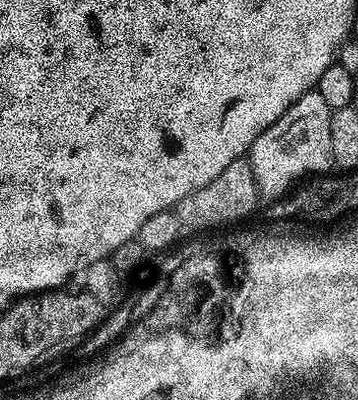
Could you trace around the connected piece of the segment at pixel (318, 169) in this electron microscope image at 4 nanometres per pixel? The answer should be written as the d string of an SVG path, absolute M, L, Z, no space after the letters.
M314 90L304 92L284 111L282 118L274 122L274 126L258 134L258 138L248 150L246 159L252 167L256 190L261 197L283 197L296 184L295 180L300 182L305 178L327 173L327 168L333 167L330 150L330 118L333 111L330 106L326 106L322 94Z

